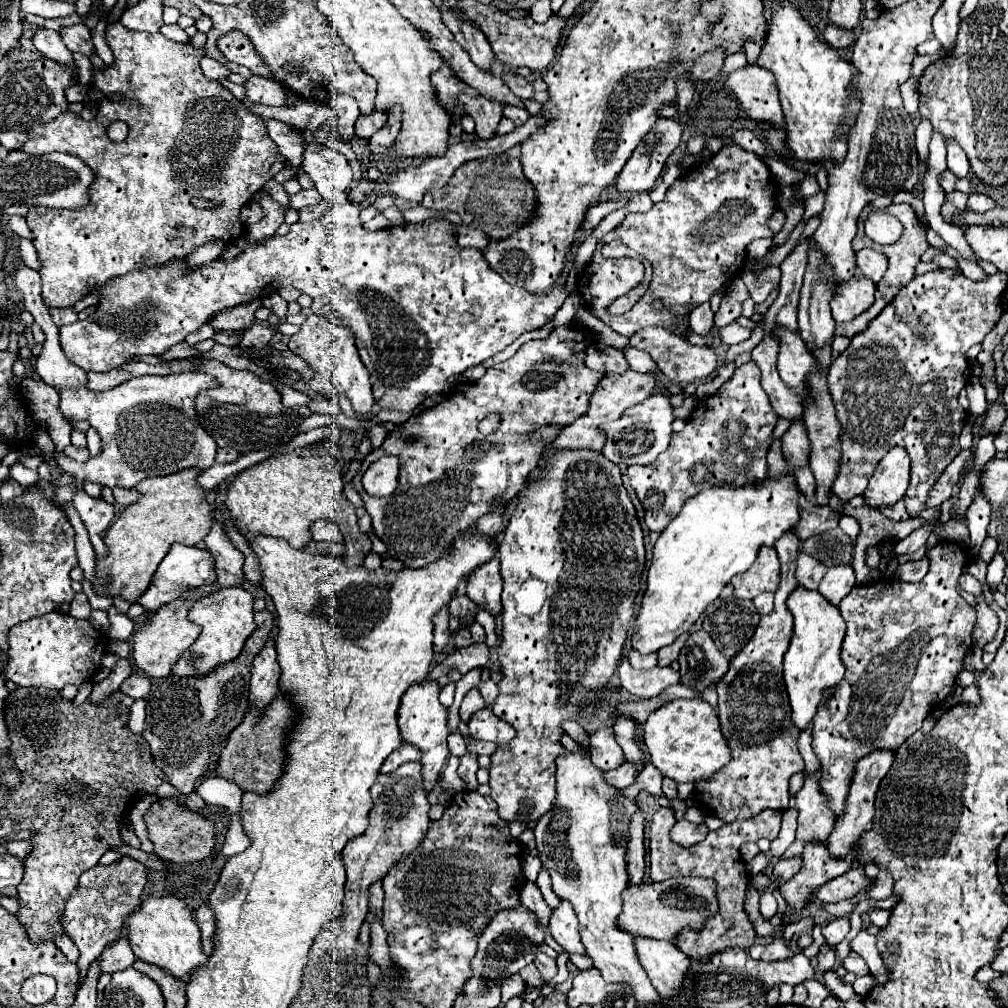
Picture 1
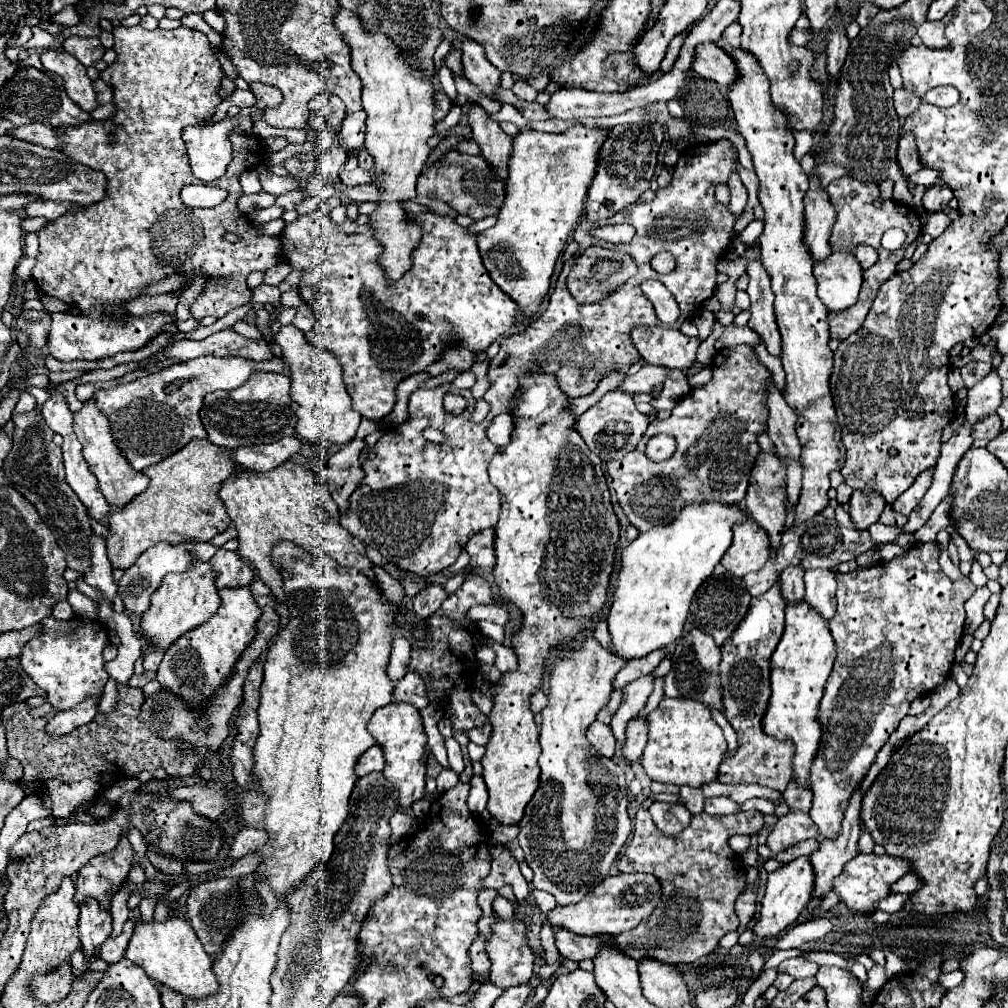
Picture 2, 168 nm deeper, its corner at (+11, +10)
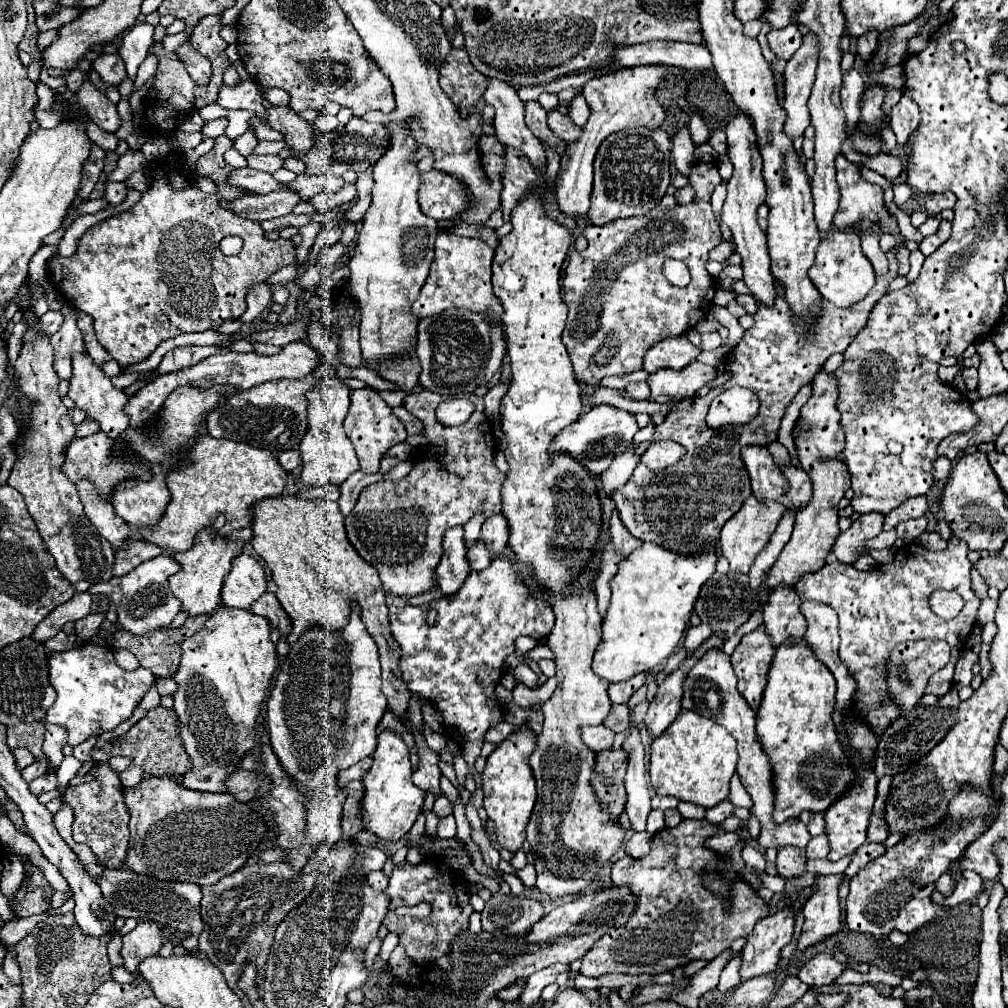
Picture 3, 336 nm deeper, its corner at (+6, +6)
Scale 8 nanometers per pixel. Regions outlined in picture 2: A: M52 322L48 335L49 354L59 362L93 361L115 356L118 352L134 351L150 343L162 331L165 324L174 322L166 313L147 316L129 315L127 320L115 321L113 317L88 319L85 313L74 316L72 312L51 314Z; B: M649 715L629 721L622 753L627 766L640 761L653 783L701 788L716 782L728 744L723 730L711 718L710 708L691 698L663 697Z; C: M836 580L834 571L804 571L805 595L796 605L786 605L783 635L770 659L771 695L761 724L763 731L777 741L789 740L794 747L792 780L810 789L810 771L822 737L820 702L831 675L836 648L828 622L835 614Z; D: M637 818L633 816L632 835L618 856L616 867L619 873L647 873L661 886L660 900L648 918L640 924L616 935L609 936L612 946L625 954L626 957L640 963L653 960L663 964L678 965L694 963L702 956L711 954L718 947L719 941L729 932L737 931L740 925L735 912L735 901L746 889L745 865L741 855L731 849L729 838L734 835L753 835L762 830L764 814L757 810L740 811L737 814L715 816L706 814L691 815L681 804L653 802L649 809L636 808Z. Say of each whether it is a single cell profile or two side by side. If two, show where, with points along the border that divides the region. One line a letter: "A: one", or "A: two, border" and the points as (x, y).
A: one
B: two, border (646, 716), (648, 723), (647, 741), (639, 759)
C: two, border (801, 601), (815, 611), (827, 622)
D: two, border (647, 811), (652, 821), (662, 831), (670, 834), (676, 834), (683, 829), (692, 815)

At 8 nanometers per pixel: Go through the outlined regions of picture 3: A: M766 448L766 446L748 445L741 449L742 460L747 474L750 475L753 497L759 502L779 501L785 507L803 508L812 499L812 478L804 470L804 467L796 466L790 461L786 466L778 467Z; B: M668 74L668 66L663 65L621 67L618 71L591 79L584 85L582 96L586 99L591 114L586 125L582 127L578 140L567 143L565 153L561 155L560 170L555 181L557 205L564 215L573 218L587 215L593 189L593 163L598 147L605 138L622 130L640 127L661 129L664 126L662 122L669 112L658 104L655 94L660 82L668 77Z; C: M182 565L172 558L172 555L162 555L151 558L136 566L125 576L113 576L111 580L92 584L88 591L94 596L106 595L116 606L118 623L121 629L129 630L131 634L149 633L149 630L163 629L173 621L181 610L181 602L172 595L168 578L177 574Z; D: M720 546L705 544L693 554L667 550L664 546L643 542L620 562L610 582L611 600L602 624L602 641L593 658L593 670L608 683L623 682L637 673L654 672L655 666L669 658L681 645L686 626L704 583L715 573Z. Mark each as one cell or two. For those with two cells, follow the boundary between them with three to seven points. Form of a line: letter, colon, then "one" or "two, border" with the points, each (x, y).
A: two, border (781, 468), (788, 486), (786, 492), (779, 500)
B: one
C: one
D: one

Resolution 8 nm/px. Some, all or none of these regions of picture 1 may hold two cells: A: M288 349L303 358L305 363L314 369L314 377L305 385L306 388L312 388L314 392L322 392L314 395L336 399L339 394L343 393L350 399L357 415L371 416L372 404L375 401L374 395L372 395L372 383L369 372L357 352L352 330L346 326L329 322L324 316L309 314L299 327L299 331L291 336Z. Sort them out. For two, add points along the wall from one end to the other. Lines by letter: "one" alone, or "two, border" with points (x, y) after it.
A: one

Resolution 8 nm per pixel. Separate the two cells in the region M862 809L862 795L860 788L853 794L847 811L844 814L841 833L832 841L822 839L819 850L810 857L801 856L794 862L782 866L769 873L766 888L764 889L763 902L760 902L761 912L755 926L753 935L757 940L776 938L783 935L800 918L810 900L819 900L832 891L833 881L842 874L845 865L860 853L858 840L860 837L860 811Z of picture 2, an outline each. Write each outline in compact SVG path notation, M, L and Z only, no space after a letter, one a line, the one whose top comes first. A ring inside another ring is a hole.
M859 788L851 797L844 814L839 837L832 841L822 839L819 850L811 854L810 862L814 872L811 900L822 899L832 891L834 878L842 874L845 865L860 853L858 840L861 809L862 795Z
M801 856L794 862L782 866L769 873L766 888L764 889L763 902L760 902L761 912L755 926L753 935L757 940L776 938L783 935L800 918L811 900L813 892L814 872L811 866L810 857Z

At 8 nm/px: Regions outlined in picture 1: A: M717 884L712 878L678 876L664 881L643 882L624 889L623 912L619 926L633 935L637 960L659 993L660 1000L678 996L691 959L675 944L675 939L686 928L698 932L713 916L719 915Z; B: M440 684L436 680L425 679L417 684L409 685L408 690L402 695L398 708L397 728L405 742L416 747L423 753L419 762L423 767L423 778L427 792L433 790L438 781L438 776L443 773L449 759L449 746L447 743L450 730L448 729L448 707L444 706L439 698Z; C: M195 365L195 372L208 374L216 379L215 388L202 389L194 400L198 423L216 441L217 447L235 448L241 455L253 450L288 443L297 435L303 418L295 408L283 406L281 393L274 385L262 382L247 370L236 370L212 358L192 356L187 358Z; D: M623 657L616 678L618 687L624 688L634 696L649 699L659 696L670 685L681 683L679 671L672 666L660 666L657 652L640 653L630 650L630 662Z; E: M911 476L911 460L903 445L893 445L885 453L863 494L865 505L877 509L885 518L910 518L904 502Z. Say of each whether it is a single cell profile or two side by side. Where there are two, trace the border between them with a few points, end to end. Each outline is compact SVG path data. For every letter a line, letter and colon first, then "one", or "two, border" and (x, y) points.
A: two, border (633, 935), (654, 937), (674, 941)
B: one
C: one
D: two, border (629, 663), (635, 668), (650, 668), (656, 664), (658, 665)
E: two, border (903, 499), (900, 498), (889, 505), (880, 505), (876, 508)

